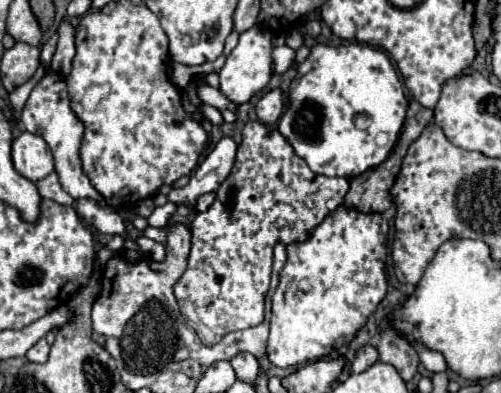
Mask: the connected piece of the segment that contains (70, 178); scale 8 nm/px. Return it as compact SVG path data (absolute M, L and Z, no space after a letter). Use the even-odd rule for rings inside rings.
M47 72L43 76L43 80L31 90L25 108L21 112L21 120L27 132L41 136L55 158L55 172L59 174L59 182L63 186L63 190L67 190L73 198L99 198L99 192L91 186L89 178L83 174L81 168L81 156L79 156L79 148L81 148L81 140L83 140L83 122L75 116L75 112L71 110L71 100L69 100L69 92L67 92L67 78L57 74L57 72Z

